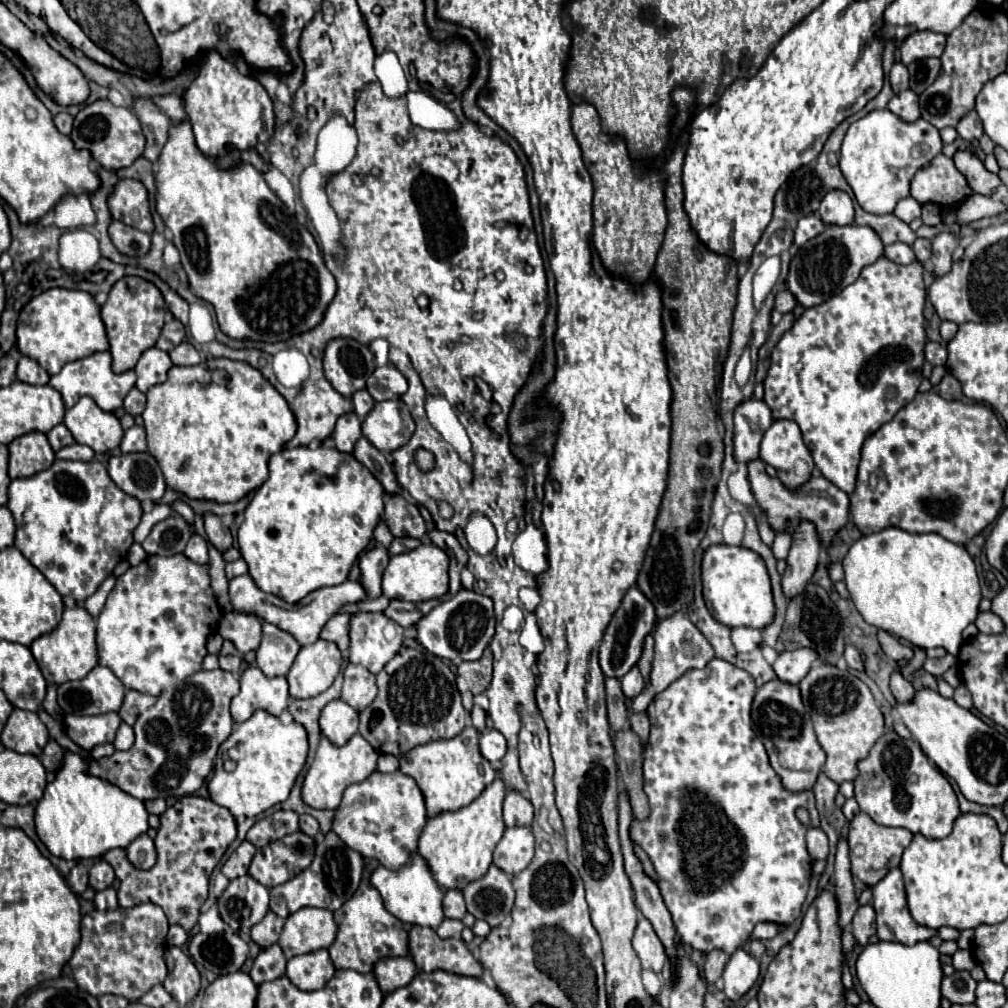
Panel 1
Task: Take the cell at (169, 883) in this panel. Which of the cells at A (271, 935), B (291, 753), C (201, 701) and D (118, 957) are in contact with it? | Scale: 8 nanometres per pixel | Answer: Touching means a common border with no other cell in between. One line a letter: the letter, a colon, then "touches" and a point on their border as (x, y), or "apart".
A: apart
B: touches (223, 806)
C: touches (183, 796)
D: touches (147, 902)

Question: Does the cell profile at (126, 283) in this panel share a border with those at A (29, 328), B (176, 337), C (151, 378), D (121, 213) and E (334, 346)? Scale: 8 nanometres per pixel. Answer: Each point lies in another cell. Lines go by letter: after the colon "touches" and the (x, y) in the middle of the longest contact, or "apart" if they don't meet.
A: touches (104, 328)
B: touches (160, 331)
C: touches (142, 354)
D: apart
E: apart

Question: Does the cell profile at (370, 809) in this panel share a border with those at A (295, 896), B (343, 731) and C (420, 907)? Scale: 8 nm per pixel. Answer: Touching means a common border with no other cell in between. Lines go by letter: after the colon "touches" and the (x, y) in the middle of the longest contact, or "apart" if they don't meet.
A: touches (347, 844)
B: apart
C: touches (398, 869)

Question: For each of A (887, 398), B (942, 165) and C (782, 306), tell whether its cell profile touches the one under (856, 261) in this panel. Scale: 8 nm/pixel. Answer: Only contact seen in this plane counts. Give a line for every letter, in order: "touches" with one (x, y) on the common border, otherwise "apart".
A: touches (846, 285)
B: apart
C: touches (791, 292)

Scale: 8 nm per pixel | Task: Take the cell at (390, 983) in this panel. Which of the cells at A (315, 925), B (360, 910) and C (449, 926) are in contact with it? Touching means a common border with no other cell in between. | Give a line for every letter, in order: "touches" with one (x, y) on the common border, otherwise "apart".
A: apart
B: touches (387, 956)
C: apart

